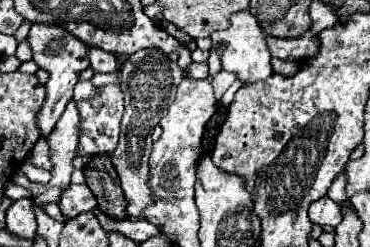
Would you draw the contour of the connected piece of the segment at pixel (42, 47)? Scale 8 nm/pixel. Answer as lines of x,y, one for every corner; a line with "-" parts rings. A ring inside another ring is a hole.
34,23
28,35
28,43
32,49
32,59
38,67
46,69
50,73
50,79
46,83
46,99
42,109
38,111
38,129
40,135
46,137
54,129
58,117
62,115
68,99
72,97
72,89
78,81
78,73
88,67
88,45
70,35
68,31
62,31
62,27
46,25
46,23

